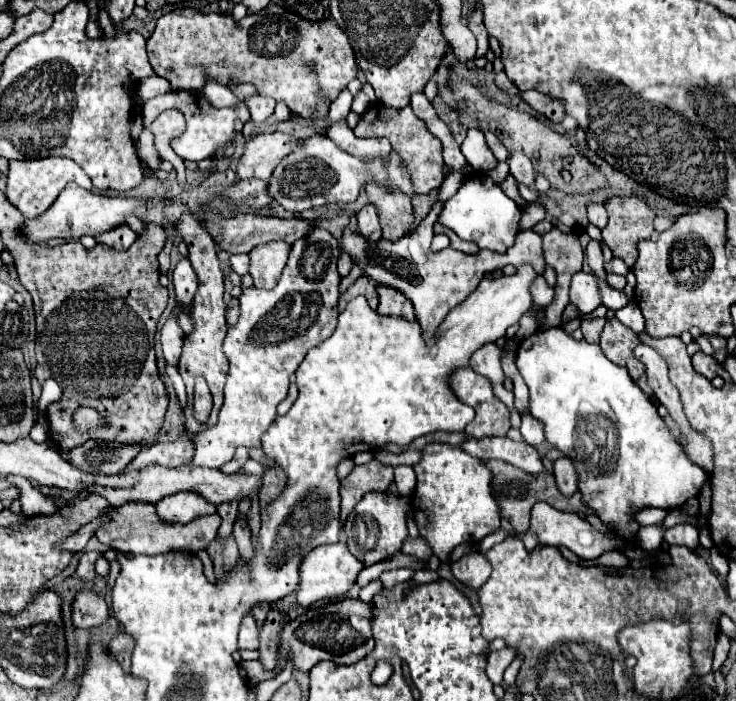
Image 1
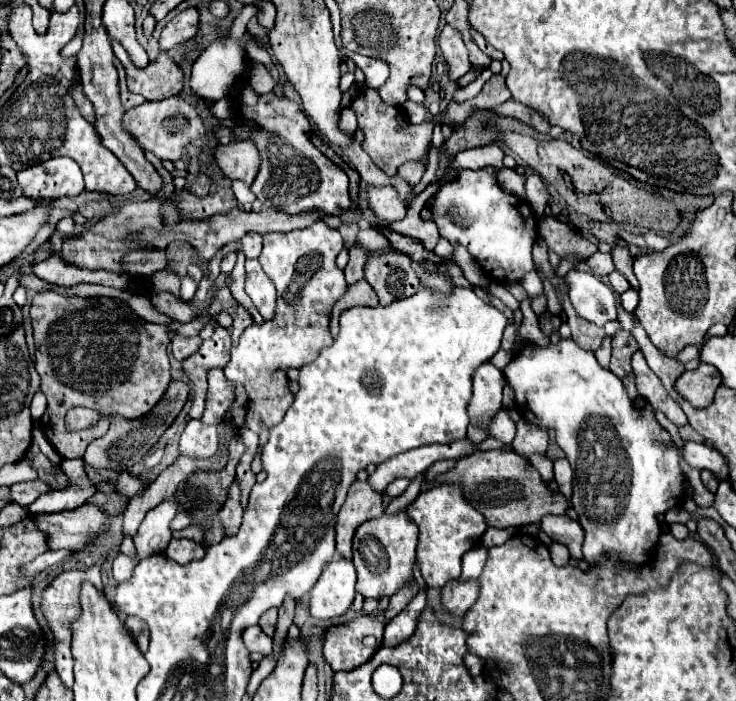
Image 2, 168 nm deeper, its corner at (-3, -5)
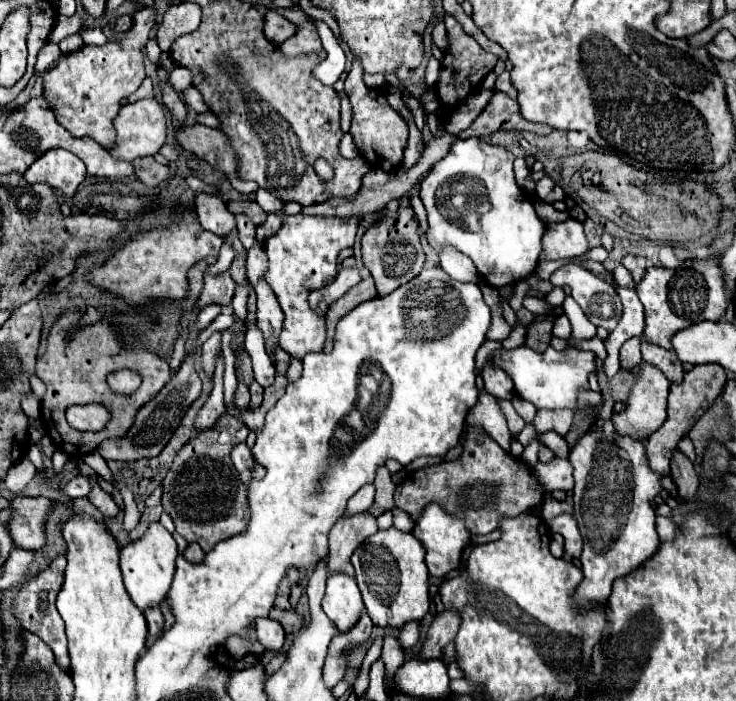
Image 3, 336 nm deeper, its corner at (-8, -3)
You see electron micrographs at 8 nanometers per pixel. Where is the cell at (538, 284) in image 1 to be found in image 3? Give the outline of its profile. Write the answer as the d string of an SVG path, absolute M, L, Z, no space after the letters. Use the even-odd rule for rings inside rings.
M479 137L457 139L445 159L433 165L433 169L421 181L421 199L427 209L427 241L439 251L439 247L453 245L457 251L465 253L483 275L483 279L493 287L503 287L529 277L541 253L541 237L545 233L545 223L537 217L533 203L517 187L513 175L515 155L501 145L491 145ZM469 217L479 219L479 229L469 227Z

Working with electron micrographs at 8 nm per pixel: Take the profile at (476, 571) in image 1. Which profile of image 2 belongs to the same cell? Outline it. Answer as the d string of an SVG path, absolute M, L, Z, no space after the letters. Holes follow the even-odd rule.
M452 579L442 587L442 605L452 615L464 615L478 599L478 579Z

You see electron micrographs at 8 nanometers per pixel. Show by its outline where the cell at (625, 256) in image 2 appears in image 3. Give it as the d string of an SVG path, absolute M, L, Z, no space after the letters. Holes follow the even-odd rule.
M627 255L627 257L623 259L623 265L625 265L625 267L631 271L631 275L633 275L635 283L639 283L639 281L643 279L645 271L647 271L647 259L643 259L643 257Z

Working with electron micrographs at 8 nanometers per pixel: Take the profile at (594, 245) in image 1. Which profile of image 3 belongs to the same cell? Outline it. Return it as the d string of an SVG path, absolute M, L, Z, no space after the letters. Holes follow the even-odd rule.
M647 341L641 343L641 353L643 353L643 361L657 367L671 383L681 383L683 379L683 365L681 361L677 359L675 351L667 351L663 347L657 347L657 345L651 345Z

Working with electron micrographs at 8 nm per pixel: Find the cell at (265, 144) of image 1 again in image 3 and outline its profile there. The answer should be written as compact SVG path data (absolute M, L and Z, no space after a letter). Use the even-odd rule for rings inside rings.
M201 123L195 125L181 125L175 131L175 139L179 143L179 147L183 147L185 151L197 155L199 159L207 161L211 167L223 171L231 185L239 191L239 193L253 193L257 191L257 183L253 181L241 181L237 177L237 159L233 153L233 147L229 145L227 137L211 127L205 127Z

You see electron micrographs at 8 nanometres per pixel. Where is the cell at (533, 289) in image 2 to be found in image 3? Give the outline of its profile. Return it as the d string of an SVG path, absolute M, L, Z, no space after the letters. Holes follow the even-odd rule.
M565 263L563 267L559 267L551 275L550 282L557 287L567 285L571 289L571 297L579 303L593 325L607 331L613 331L617 327L623 305L615 287L607 285L597 275L575 263Z

